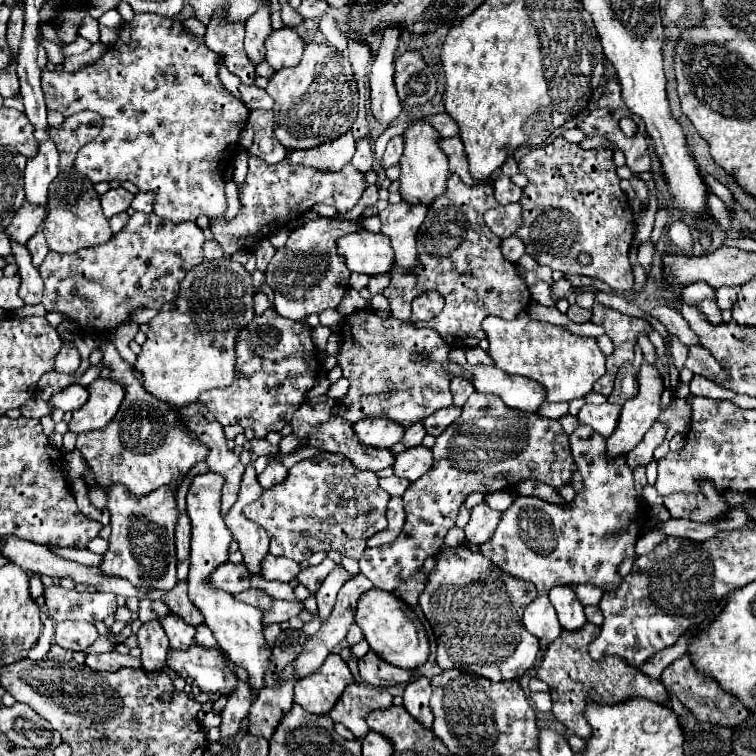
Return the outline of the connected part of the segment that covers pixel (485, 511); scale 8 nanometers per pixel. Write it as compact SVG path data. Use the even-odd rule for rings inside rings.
M486 503L476 505L476 507L470 511L470 521L468 521L468 525L464 527L466 539L468 539L470 543L476 543L476 545L486 543L486 541L492 537L492 533L494 533L494 529L496 529L498 521L500 521L500 511L490 509Z

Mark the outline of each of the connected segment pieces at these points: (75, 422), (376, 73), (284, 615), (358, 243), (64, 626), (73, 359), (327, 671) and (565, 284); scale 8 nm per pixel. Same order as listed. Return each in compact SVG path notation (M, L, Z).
M98 377L88 389L90 399L86 401L86 405L72 413L72 419L68 423L70 431L74 433L106 427L124 399L124 387L114 379Z
M398 27L382 29L382 45L374 57L372 71L370 71L372 113L384 125L390 125L402 111L394 87L394 59L398 53L400 33L402 31L398 31Z
M274 601L270 611L264 611L264 625L272 623L282 623L288 621L290 617L298 617L302 613L302 601Z
M366 229L340 237L338 253L344 255L348 269L356 273L388 273L394 265L394 249L390 247L390 239L382 233L376 235Z
M62 621L56 625L54 643L70 651L86 651L98 639L98 631L86 621Z
M73 342L62 345L55 358L55 370L65 374L73 374L80 365L80 355Z
M330 653L314 675L296 683L294 701L308 713L328 713L352 681L346 661L338 653Z
M562 277L560 281L556 281L556 283L552 285L552 295L554 295L556 299L564 299L564 297L568 297L570 291L572 291L572 281L566 279L566 277Z

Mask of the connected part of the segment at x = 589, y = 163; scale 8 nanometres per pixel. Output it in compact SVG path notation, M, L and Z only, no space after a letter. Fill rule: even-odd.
M556 137L550 145L542 149L528 151L520 159L520 173L528 177L520 205L524 207L522 225L516 235L524 241L526 253L536 259L538 265L548 265L564 275L588 275L604 281L612 291L628 291L634 285L632 267L628 261L628 249L634 239L634 217L624 191L620 189L620 177L616 175L616 165L612 161L612 151L604 147L582 149L568 143L564 137ZM588 253L590 265L580 265L578 255Z

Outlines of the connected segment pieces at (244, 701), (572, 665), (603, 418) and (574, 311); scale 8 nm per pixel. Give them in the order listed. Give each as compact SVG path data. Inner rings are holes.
M238 679L238 687L234 689L234 695L228 697L228 703L222 711L222 737L226 735L238 735L240 721L248 715L248 709L252 705L254 697L250 693L250 685L242 679Z
M586 623L578 631L562 631L562 635L548 645L546 655L536 671L536 677L550 685L552 695L552 713L556 719L566 725L570 731L574 731L578 737L586 739L590 737L590 725L582 717L584 701L590 695L594 701L600 703L620 703L634 697L646 697L656 703L668 703L668 691L658 683L656 679L650 679L642 671L626 665L626 659L618 659L618 655L606 655L600 661L590 659L588 645L596 639L598 627L592 623Z
M602 403L602 405L584 405L578 413L578 421L590 425L602 437L610 437L618 425L622 405L618 403Z
M576 303L570 305L570 309L568 309L566 315L568 315L574 323L586 323L586 321L592 319L592 311L590 311L590 309L582 309L582 307L578 307Z

